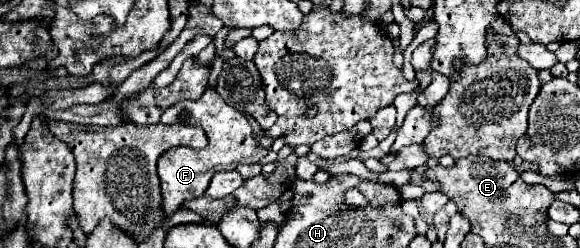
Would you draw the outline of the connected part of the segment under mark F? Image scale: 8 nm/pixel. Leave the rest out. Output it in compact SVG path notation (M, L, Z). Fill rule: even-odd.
M205 88L205 92L197 100L181 100L173 104L173 108L167 108L161 116L163 124L173 124L181 122L187 126L201 126L209 138L207 148L195 150L195 148L173 148L167 150L157 164L159 180L161 180L161 192L165 198L165 212L169 216L187 200L193 200L197 196L205 194L205 188L209 186L211 178L215 172L225 172L225 170L235 170L237 164L251 164L259 162L261 158L267 156L267 150L259 150L259 142L253 138L253 128L249 120L225 104L221 96L213 88Z

